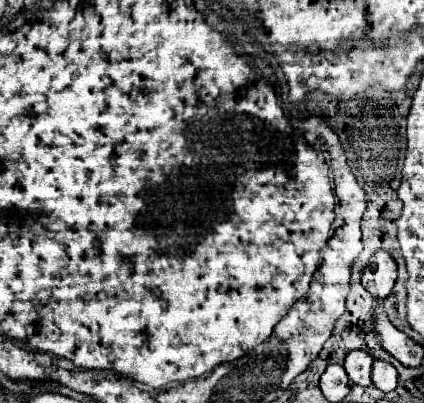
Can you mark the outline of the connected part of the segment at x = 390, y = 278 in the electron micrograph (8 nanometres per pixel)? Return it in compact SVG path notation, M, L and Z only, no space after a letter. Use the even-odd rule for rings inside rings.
M379 249L371 255L363 275L361 275L361 285L377 299L385 299L393 285L395 285L395 279L397 279L397 263L395 259Z

